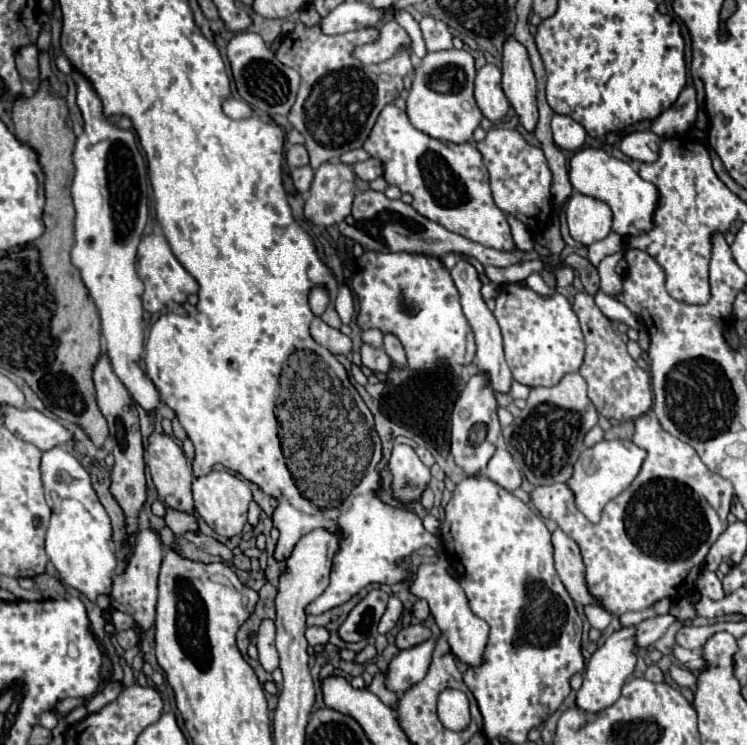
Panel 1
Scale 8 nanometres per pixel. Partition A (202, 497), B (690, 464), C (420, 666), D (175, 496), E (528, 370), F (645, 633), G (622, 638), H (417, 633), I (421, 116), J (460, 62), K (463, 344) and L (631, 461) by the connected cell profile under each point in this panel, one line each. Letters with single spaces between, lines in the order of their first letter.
A
B
C
D
E
F
G
H
I J
K
L

